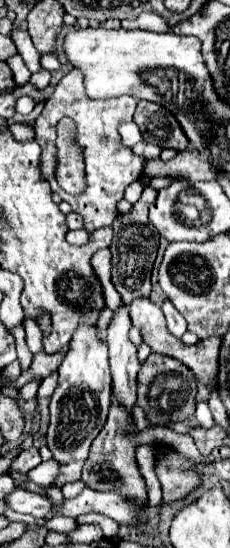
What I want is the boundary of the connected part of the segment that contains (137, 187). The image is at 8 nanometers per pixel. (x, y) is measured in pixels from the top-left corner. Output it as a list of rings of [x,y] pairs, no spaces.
[[[137,180],[137,182],[133,182],[127,190],[125,190],[125,200],[129,200],[131,204],[135,204],[137,200],[139,200],[139,196],[141,196],[141,192],[143,192],[143,188],[145,188],[145,184],[141,182],[141,180]]]

